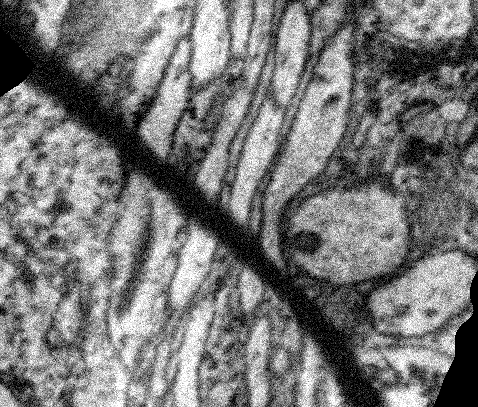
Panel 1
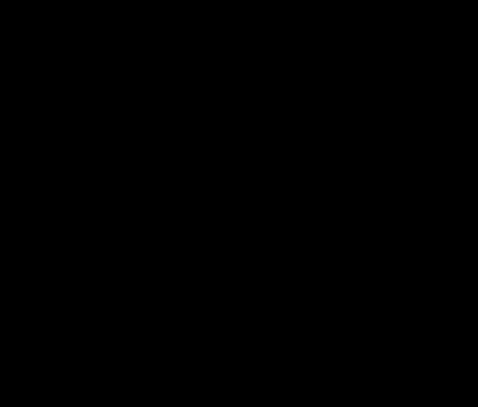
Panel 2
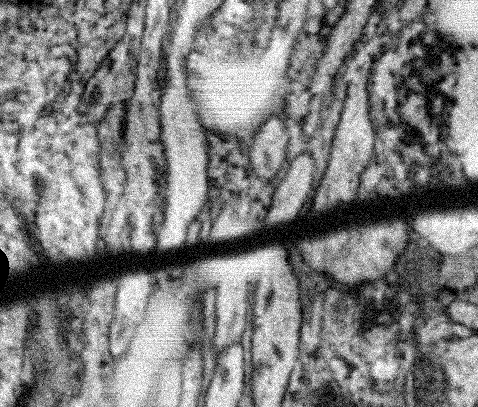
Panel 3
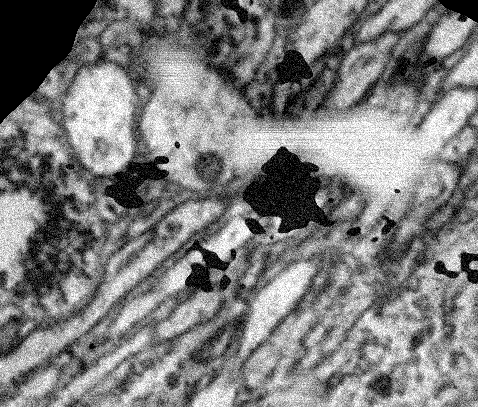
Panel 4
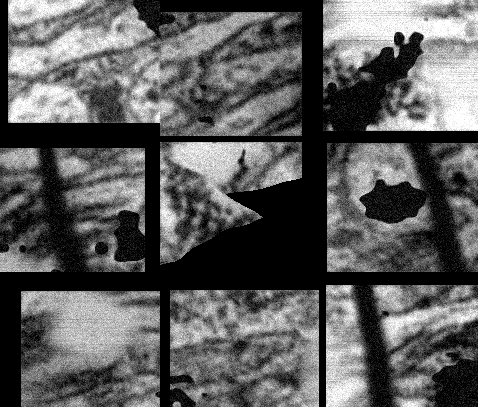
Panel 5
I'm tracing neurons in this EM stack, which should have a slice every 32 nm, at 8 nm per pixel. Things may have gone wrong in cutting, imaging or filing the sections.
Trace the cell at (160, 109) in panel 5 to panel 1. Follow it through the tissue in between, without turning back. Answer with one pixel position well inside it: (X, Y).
(240, 26)

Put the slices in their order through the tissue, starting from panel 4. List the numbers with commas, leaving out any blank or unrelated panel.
4, 5, 3, 1

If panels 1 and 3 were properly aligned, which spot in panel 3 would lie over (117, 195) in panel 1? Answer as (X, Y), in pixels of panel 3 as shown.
(96, 181)

